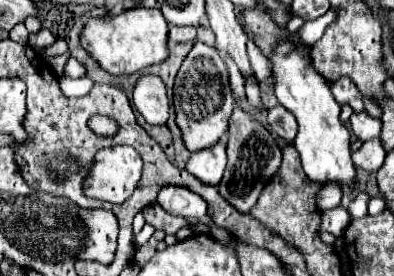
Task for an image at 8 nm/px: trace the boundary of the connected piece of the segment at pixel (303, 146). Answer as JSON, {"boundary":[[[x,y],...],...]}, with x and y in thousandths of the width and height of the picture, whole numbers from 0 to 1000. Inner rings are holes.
{"boundary":[[[723,138],[693,174],[693,188],[683,196],[683,217],[688,217],[688,261],[693,261],[698,355],[708,362],[713,384],[744,406],[759,442],[759,478],[744,507],[744,529],[764,565],[769,616],[789,652],[805,652],[805,659],[896,652],[901,601],[891,587],[891,536],[886,536],[891,486],[860,435],[865,391],[850,370],[830,290],[789,239],[789,203],[754,174],[759,174],[759,152]]]}

